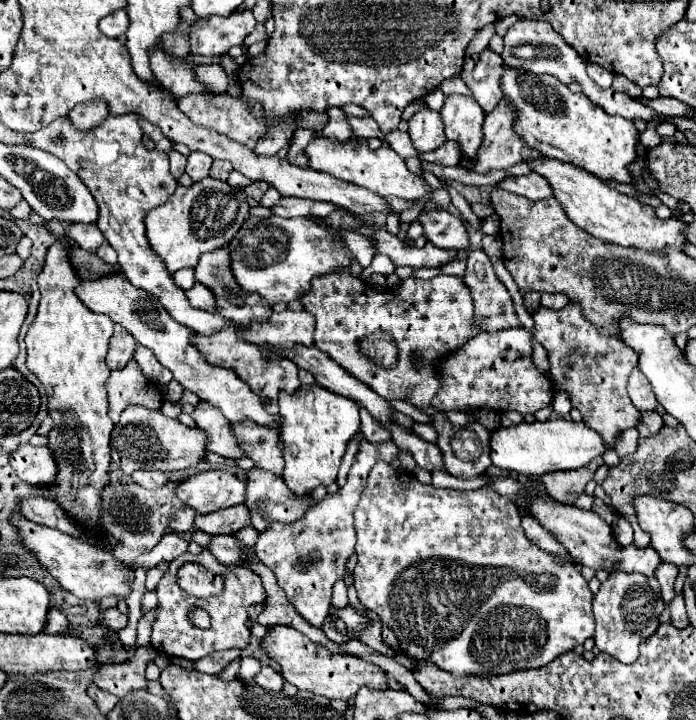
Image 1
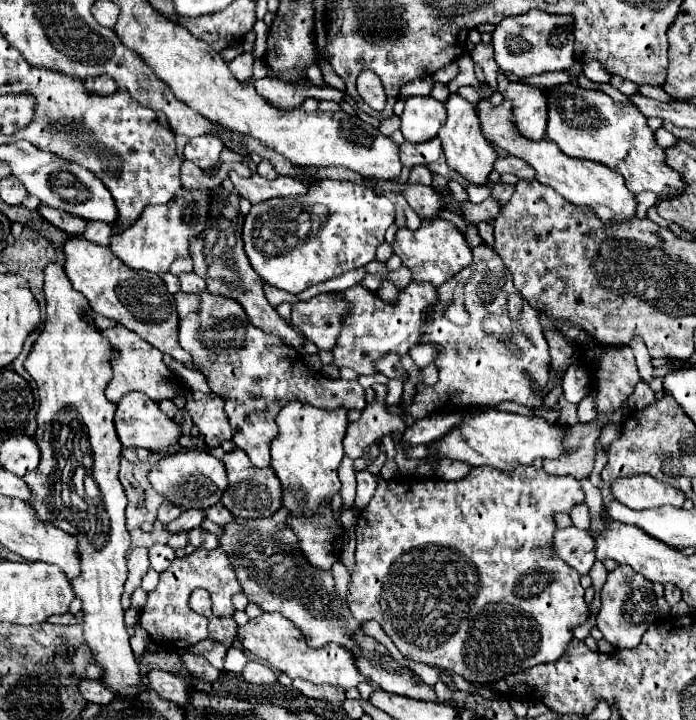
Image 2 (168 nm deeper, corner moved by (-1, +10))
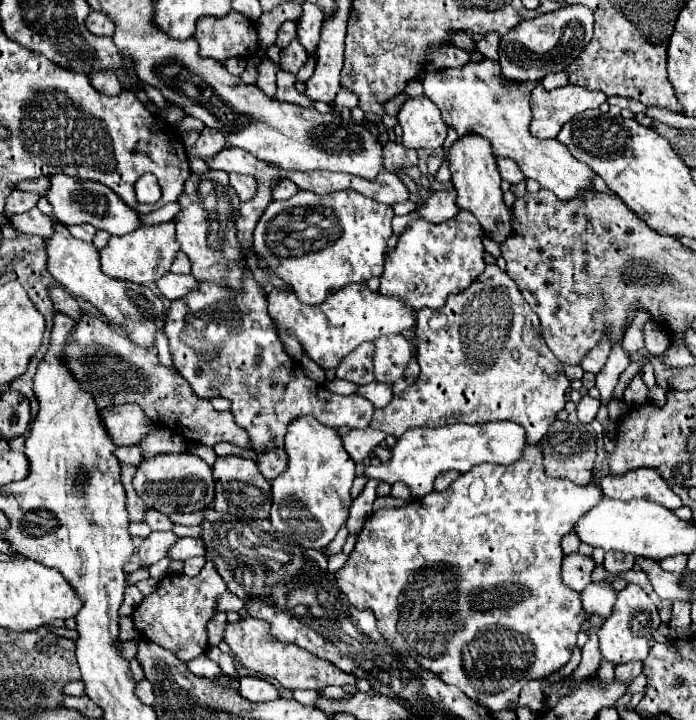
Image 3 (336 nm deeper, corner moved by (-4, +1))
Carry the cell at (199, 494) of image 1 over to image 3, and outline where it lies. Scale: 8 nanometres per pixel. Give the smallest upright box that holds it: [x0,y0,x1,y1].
[134,453,216,515]

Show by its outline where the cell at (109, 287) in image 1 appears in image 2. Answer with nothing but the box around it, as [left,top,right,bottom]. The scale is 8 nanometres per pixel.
[63,238,195,370]

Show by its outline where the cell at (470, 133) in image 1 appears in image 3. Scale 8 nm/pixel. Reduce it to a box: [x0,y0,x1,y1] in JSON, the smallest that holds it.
[446,133,512,243]

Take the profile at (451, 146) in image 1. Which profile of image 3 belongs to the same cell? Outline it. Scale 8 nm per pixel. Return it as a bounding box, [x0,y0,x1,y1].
[384,141,418,171]

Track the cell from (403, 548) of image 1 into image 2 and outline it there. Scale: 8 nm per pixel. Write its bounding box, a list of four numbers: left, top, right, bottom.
[347,466,587,684]

